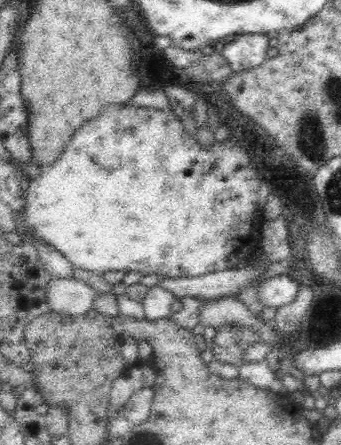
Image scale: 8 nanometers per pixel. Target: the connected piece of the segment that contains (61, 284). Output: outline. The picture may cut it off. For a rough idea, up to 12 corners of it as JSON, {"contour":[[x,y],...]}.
{"contour":[[73,277],[47,283],[50,311],[80,316],[95,289]]}

